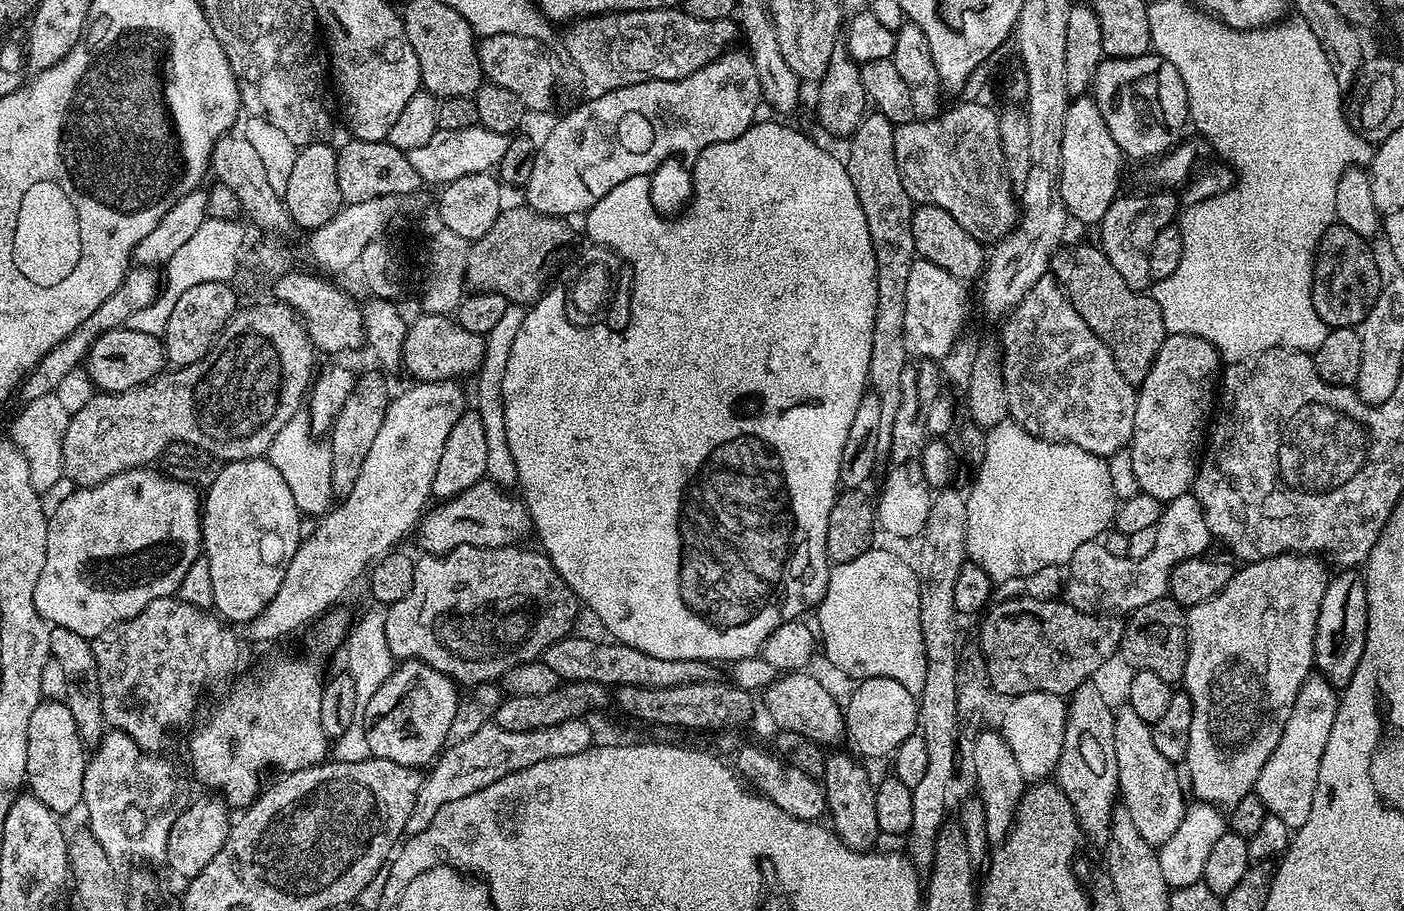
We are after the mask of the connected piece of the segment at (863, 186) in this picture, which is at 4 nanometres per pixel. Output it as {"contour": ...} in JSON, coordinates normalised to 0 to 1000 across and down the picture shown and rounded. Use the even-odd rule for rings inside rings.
{"contour":[[[623,121],[619,122],[611,143],[603,155],[603,183],[605,200],[611,213],[614,235],[617,235],[617,250],[620,252],[620,266],[623,270],[624,293],[624,339],[623,340],[623,371],[620,375],[620,428],[625,432],[628,446],[628,459],[625,467],[625,497],[635,494],[635,473],[637,459],[642,442],[642,411],[648,398],[645,384],[645,304],[648,292],[653,285],[650,251],[651,222],[642,204],[640,191],[640,178],[637,173],[637,147],[635,132]]]}

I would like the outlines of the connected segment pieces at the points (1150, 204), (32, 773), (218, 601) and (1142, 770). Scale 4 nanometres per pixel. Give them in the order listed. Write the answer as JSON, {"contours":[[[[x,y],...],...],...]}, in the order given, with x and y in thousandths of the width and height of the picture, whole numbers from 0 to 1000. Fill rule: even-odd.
{"contours":[[[[819,210],[821,211],[812,211],[810,215],[796,215],[782,247],[783,271],[786,272],[788,283],[791,283],[791,292],[793,292],[796,301],[799,301],[802,314],[805,314],[808,321],[815,321],[821,311],[819,301],[819,274],[822,270],[822,261],[825,261],[828,252],[833,250],[839,237],[838,220],[834,210]]],[[[29,767],[27,779],[21,787],[21,810],[19,814],[19,864],[36,891],[45,894],[58,886],[60,877],[58,854],[61,838],[61,818],[56,806],[53,784],[45,768]]],[[[189,503],[162,506],[157,513],[155,525],[152,525],[151,532],[145,541],[142,568],[144,610],[149,617],[152,644],[151,667],[163,686],[176,686],[178,681],[186,675],[198,652],[204,623],[215,594],[214,571],[215,564],[209,551],[209,542],[207,542],[207,533],[204,533],[201,520],[198,520],[197,513]]],[[[803,775],[796,776],[793,782],[793,832],[796,832],[797,877],[799,885],[805,894],[808,907],[811,907],[811,912],[813,913],[813,920],[816,920],[816,924],[821,929],[829,926],[830,920],[833,920],[833,915],[839,911],[839,902],[842,902],[843,897],[845,877],[843,878],[843,869],[840,866],[842,852],[841,849],[840,852],[838,849],[838,840],[830,832],[825,819],[822,819],[821,796],[813,793],[813,788],[811,788],[811,784],[808,784],[808,779]]]]}

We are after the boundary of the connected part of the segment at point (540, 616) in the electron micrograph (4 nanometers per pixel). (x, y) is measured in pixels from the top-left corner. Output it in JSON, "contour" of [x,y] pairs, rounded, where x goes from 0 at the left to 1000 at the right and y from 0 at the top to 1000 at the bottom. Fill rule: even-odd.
{"contour":[[[326,599],[316,610],[302,608],[296,615],[292,652],[276,668],[275,705],[283,726],[299,724],[318,740],[328,753],[355,748],[365,733],[387,721],[392,707],[397,707],[408,693],[415,664],[409,648],[395,626],[387,605],[375,606],[373,599],[341,602]]]}

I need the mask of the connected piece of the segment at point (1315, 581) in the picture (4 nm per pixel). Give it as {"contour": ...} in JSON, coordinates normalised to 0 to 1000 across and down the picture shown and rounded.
{"contour":[[[915,606],[912,610],[905,610],[901,615],[893,615],[887,618],[885,621],[881,622],[878,627],[876,639],[873,639],[873,643],[870,648],[868,653],[865,656],[862,656],[859,661],[855,663],[848,664],[845,668],[845,675],[846,678],[846,721],[845,722],[845,735],[843,737],[843,744],[842,748],[843,759],[846,761],[846,764],[849,767],[849,774],[850,775],[850,793],[848,793],[848,819],[846,820],[846,829],[845,831],[845,840],[846,839],[846,852],[845,847],[845,856],[849,859],[849,869],[853,879],[865,883],[868,885],[870,888],[875,889],[877,888],[877,884],[885,880],[885,876],[887,876],[894,866],[895,859],[896,858],[896,850],[899,850],[899,841],[902,841],[902,836],[905,832],[905,828],[907,828],[907,823],[910,819],[910,810],[913,810],[913,801],[916,801],[916,793],[919,789],[919,779],[922,779],[922,771],[925,766],[925,757],[930,749],[930,744],[935,739],[936,735],[936,721],[937,715],[934,706],[937,699],[937,684],[939,683],[939,670],[942,665],[942,656],[944,652],[946,647],[946,638],[947,636],[947,628],[943,625],[944,616],[942,614],[938,613],[934,608],[924,608],[922,606]]]}

